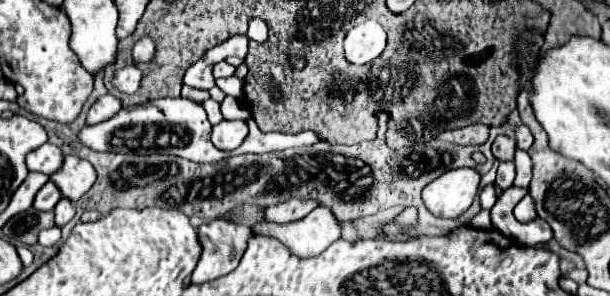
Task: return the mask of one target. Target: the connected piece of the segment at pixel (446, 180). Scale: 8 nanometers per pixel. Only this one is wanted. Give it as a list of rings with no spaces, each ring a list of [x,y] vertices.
[[[474,168],[448,170],[422,190],[424,206],[440,218],[458,218],[478,196],[480,174]]]

